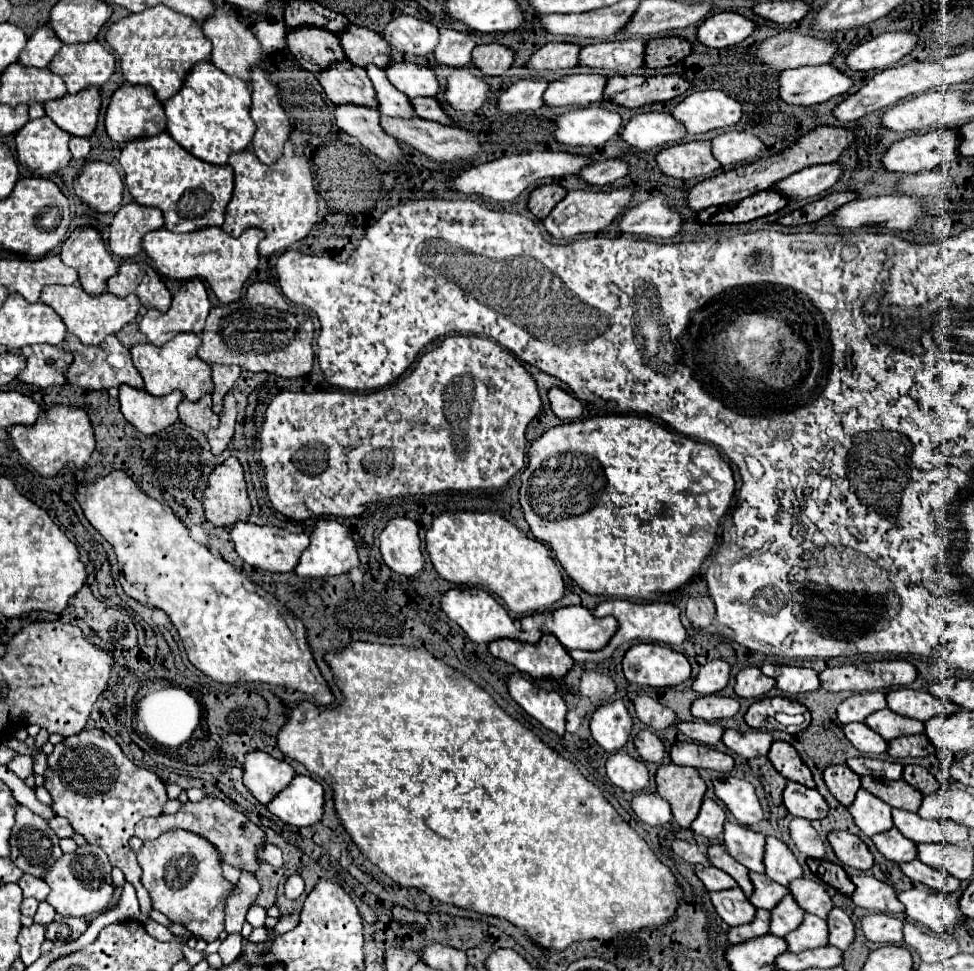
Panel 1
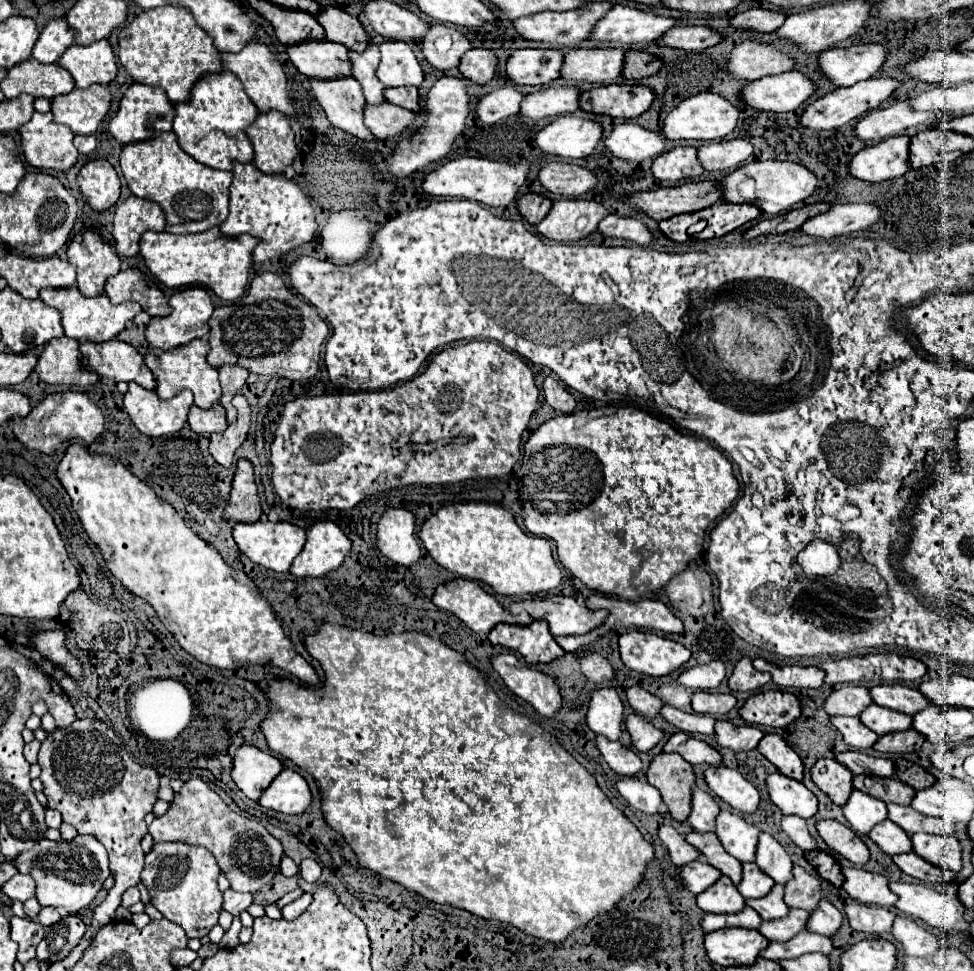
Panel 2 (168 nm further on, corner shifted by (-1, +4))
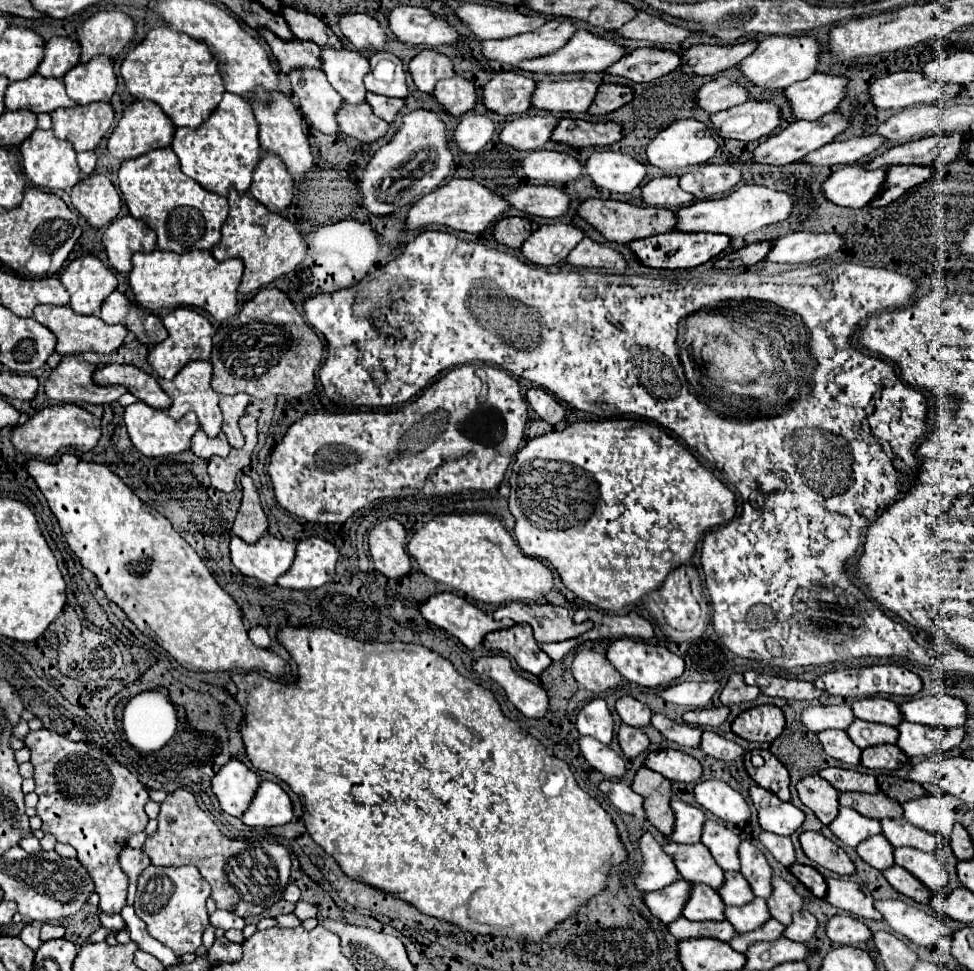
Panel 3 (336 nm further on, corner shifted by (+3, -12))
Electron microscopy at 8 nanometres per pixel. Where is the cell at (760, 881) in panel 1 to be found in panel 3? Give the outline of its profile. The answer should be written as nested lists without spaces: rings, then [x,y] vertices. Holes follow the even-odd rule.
[[[726,872],[724,884],[718,888],[718,894],[726,906],[742,906],[754,898],[750,886],[746,884],[746,878],[740,872]]]

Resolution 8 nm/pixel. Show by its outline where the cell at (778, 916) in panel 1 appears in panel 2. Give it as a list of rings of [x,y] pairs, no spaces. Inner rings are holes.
[[[776,884],[772,888],[772,892],[766,894],[764,898],[746,900],[746,904],[752,906],[754,910],[758,910],[762,920],[780,920],[780,918],[786,918],[790,912],[790,908],[784,902],[784,886],[782,884]]]

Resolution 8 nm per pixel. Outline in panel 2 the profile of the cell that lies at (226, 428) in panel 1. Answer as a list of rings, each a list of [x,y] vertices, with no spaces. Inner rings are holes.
[[[236,394],[232,404],[238,410],[238,420],[234,424],[228,424],[228,428],[222,434],[212,434],[210,436],[210,454],[222,466],[232,464],[234,452],[246,440],[248,428],[250,428],[250,406],[248,406],[246,398],[242,394]]]

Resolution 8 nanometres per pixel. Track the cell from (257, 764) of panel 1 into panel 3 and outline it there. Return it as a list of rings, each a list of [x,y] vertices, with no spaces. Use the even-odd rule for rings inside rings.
[[[230,760],[212,776],[212,792],[220,802],[220,808],[240,818],[246,804],[250,804],[250,796],[254,796],[254,788],[258,788],[260,778],[248,770],[240,760]]]

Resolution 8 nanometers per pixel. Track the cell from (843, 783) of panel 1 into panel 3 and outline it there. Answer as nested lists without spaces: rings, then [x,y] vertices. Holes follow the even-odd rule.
[[[818,774],[802,778],[796,784],[798,796],[806,808],[810,808],[822,824],[830,824],[838,816],[838,790],[832,788]]]

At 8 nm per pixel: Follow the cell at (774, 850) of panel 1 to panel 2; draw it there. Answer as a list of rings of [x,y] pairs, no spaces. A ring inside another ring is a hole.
[[[764,832],[760,834],[760,840],[758,840],[756,864],[768,876],[772,876],[778,884],[786,884],[790,880],[792,866],[794,866],[788,852],[778,844],[778,840],[774,840],[774,836],[764,834]]]

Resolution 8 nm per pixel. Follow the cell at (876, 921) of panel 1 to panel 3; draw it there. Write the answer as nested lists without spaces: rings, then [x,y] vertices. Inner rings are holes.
[[[836,914],[826,922],[826,936],[842,946],[866,942],[872,938],[872,932],[864,922],[848,914]]]

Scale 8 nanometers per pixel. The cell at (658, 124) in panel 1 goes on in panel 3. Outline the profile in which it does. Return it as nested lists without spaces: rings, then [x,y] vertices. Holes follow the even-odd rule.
[[[612,150],[592,152],[584,166],[586,174],[598,188],[616,194],[630,194],[646,176],[646,164],[636,162],[628,154]]]

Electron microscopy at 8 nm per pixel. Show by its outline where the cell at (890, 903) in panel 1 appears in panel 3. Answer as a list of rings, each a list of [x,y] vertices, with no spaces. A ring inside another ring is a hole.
[[[826,878],[826,884],[828,884],[826,900],[832,906],[836,906],[852,916],[858,916],[858,918],[882,920],[882,916],[874,908],[872,894],[866,894],[860,884],[840,880],[840,878]]]

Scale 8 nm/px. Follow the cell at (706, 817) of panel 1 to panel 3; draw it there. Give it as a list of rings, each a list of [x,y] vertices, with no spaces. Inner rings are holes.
[[[672,798],[670,800],[670,808],[676,816],[674,822],[674,830],[668,836],[668,840],[672,842],[680,842],[680,844],[694,844],[700,840],[702,834],[702,824],[704,824],[704,812],[692,804],[682,802],[680,798]]]

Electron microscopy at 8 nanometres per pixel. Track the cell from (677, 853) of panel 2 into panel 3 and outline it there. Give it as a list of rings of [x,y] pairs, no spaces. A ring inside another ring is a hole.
[[[642,834],[638,844],[642,854],[642,868],[634,886],[640,892],[662,890],[680,878],[674,862],[670,860],[670,856],[666,856],[666,852],[662,852],[662,846],[652,838],[652,834]]]

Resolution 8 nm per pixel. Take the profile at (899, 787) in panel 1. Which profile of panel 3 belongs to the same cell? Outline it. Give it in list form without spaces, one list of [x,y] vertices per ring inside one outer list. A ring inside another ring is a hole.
[[[840,792],[840,806],[852,808],[862,816],[882,820],[882,818],[900,818],[902,808],[898,802],[890,800],[886,794],[864,794],[864,792]]]

